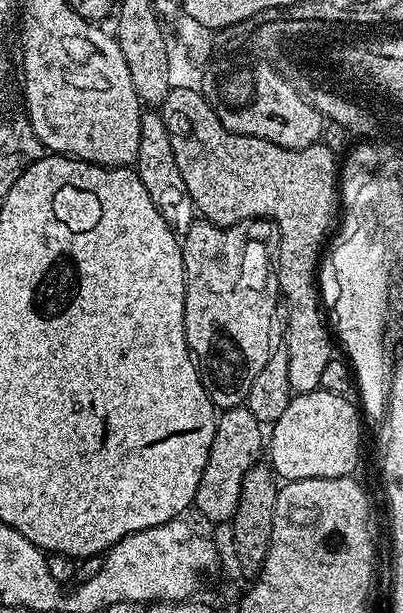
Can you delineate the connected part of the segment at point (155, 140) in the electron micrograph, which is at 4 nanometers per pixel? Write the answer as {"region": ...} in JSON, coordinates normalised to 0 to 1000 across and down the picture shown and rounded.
{"region":[[[360,183],[350,189],[350,235],[340,241],[340,261],[330,271],[370,320],[380,320],[380,333],[390,346],[400,346],[409,365],[419,365],[437,383],[462,382],[474,364],[486,361],[489,344],[469,320],[469,307],[459,307],[459,294],[439,276],[439,261],[429,261],[429,235],[419,228],[419,209],[409,209],[402,184]]]}

